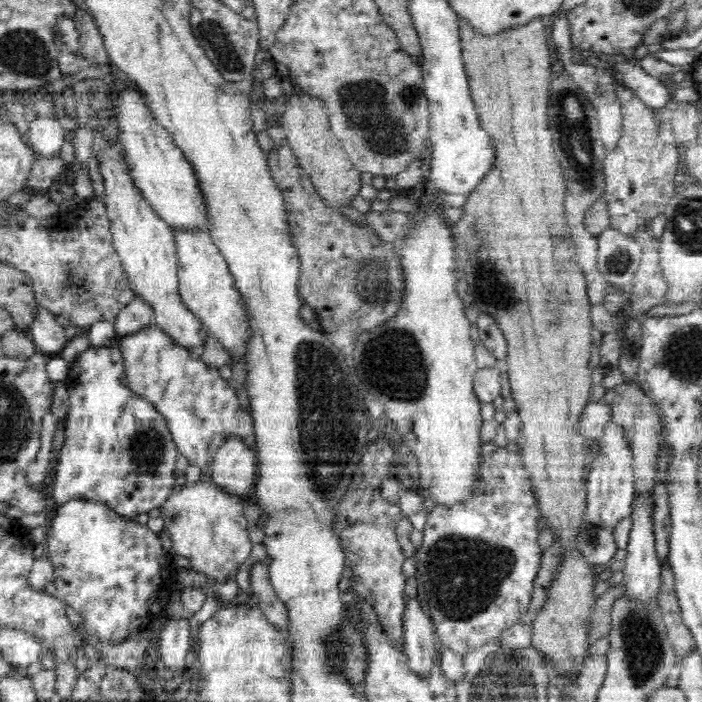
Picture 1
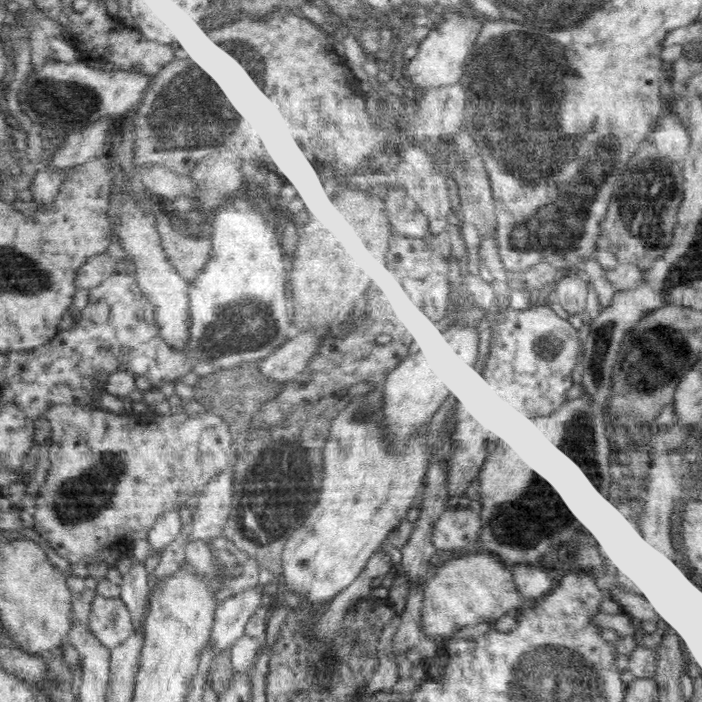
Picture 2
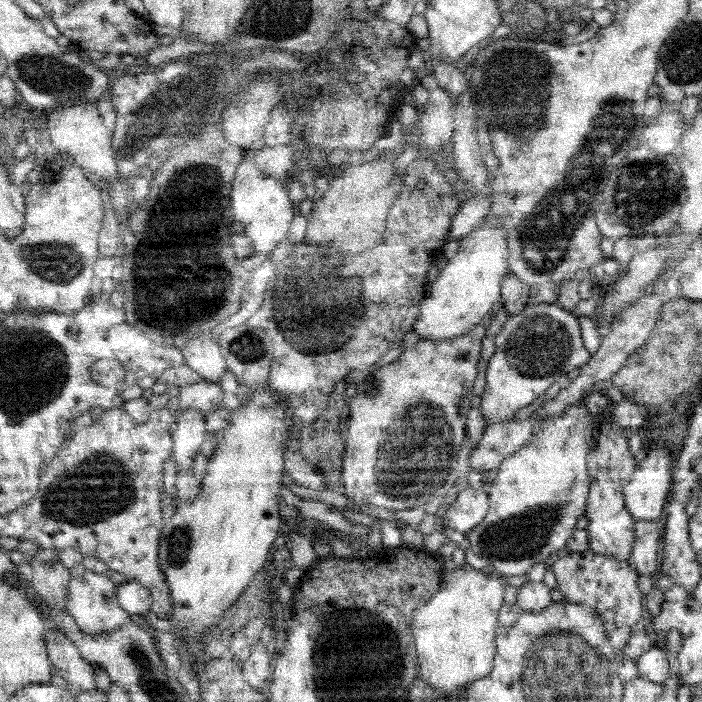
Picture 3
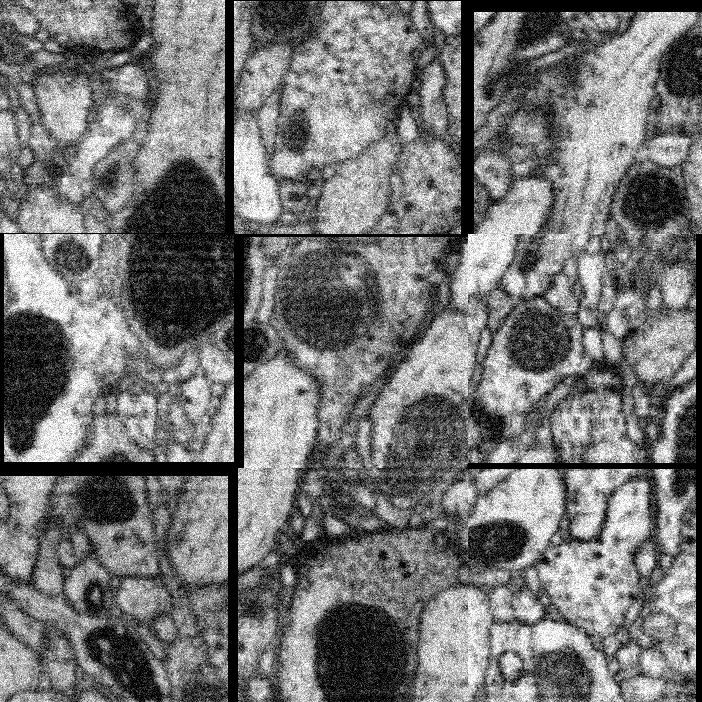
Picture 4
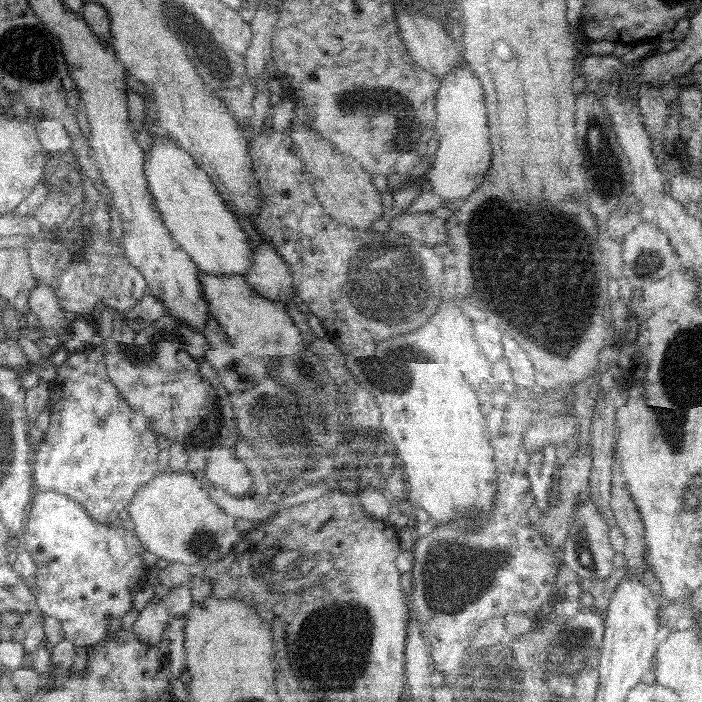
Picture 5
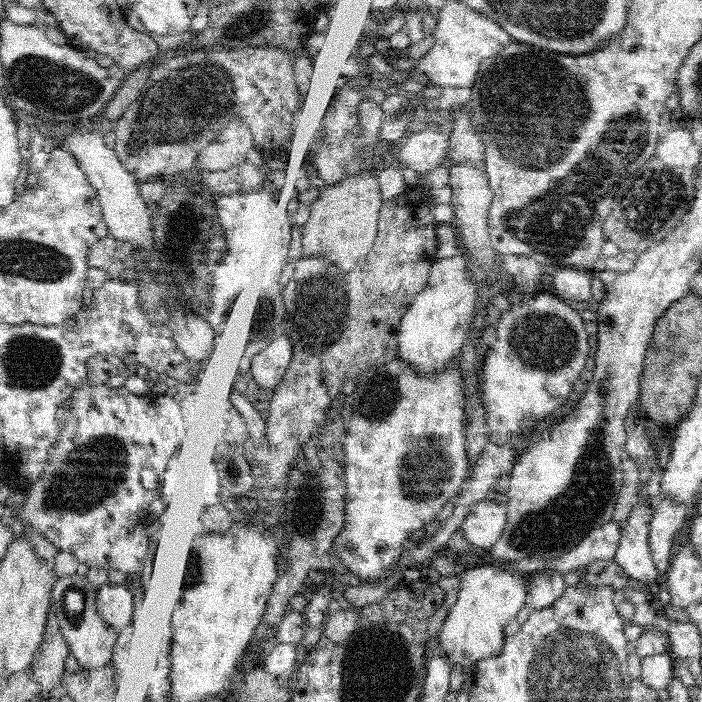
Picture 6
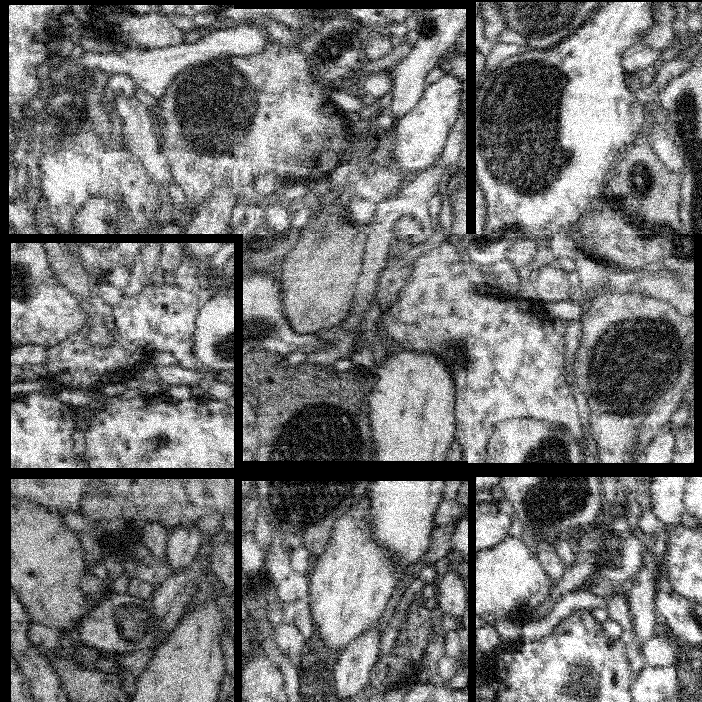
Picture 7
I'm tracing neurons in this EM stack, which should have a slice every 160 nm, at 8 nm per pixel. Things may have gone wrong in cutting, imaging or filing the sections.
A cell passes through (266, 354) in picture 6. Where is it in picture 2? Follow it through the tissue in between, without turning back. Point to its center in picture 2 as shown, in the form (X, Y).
(285, 364)

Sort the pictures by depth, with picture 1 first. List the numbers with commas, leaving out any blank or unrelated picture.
1, 5, 4, 3, 6, 2, 7

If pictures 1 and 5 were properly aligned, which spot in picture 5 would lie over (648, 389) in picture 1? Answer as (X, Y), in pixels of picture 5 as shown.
(663, 393)

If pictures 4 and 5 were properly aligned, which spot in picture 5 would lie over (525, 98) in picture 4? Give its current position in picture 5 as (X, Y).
(182, 86)

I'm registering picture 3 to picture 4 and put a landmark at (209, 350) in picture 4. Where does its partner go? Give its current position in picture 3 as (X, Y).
(205, 356)

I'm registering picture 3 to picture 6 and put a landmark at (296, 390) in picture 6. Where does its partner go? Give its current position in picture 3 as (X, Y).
(288, 380)

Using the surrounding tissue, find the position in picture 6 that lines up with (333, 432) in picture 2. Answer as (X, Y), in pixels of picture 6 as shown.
(355, 427)

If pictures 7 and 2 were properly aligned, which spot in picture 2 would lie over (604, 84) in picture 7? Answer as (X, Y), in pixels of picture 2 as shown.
(618, 73)

